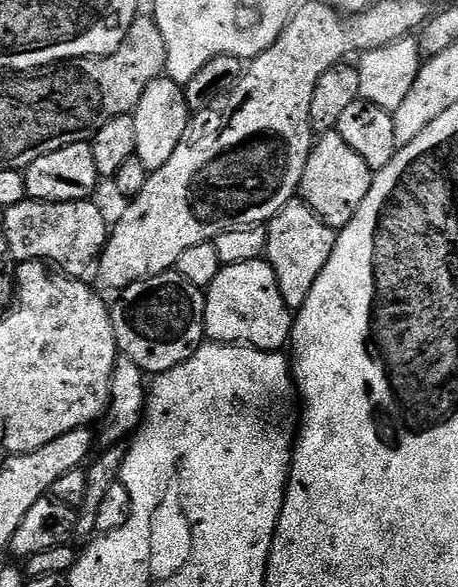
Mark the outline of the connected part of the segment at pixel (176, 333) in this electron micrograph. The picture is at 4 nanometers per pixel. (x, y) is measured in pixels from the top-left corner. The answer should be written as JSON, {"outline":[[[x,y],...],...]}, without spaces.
{"outline":[[[174,269],[125,287],[119,292],[120,300],[110,307],[117,352],[130,357],[134,365],[152,377],[182,365],[206,339],[204,297],[201,288],[190,285]]]}

